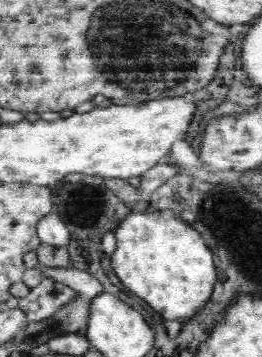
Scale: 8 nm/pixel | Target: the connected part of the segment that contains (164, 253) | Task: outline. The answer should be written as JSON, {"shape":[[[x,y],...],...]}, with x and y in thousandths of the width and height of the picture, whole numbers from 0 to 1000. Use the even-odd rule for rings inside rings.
{"shape":[[[656,588],[489,594],[435,655],[447,683],[424,717],[431,759],[466,796],[557,840],[618,896],[702,905],[802,840],[828,790],[809,706],[771,678],[775,661],[664,605]]]}

